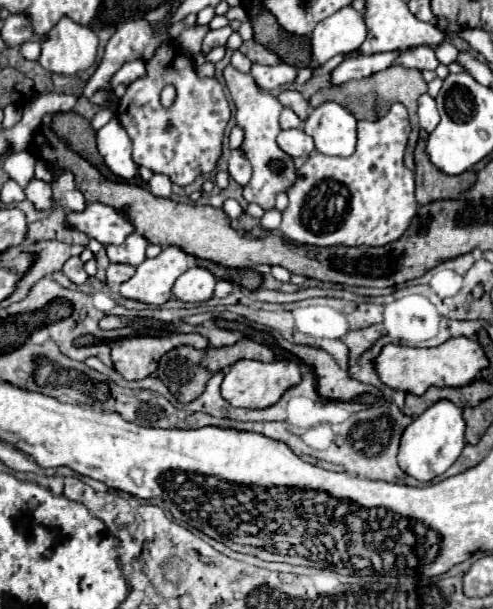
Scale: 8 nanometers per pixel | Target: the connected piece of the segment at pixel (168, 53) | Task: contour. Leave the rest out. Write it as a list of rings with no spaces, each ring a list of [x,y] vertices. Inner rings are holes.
[[[177,43],[163,45],[157,55],[147,61],[147,77],[133,81],[117,105],[117,119],[133,141],[133,161],[153,173],[167,175],[177,185],[189,185],[199,175],[215,169],[229,115],[229,103],[219,81],[215,79],[213,87],[213,79],[197,79],[191,55],[179,49]],[[165,85],[177,89],[177,99],[171,109],[165,109],[159,101]]]

